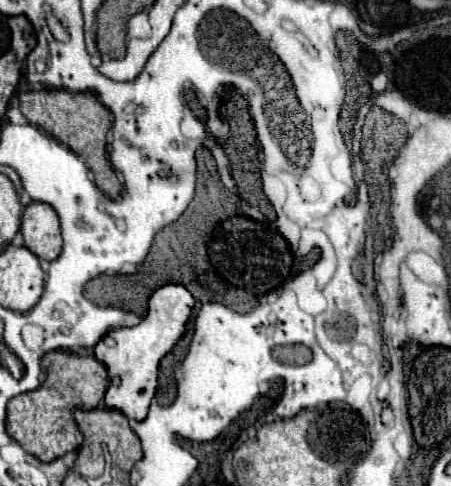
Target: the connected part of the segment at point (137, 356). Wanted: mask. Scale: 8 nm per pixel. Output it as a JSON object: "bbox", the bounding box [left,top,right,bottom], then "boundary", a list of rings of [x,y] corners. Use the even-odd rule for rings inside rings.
{"bbox":[94,285,194,421],"boundary":[[[164,285],[162,307],[170,307],[170,319],[152,313],[136,327],[122,327],[108,331],[94,347],[96,359],[106,365],[110,377],[108,391],[106,391],[106,405],[122,411],[126,417],[136,421],[142,421],[148,413],[150,401],[158,385],[158,363],[184,333],[184,325],[194,307],[194,299],[190,291],[186,291],[186,287],[182,285]],[[142,331],[144,331],[144,339],[142,339]]]}

